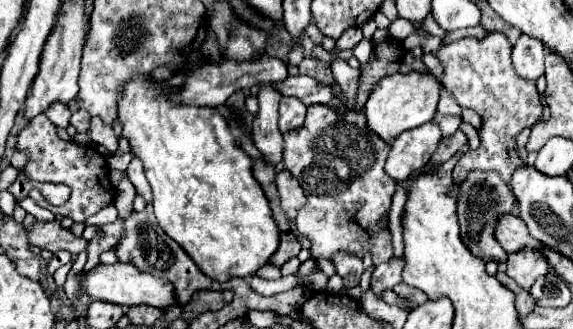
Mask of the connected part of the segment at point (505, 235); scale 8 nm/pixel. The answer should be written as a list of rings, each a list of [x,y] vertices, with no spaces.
[[[502,215],[498,219],[498,227],[496,227],[496,239],[500,241],[500,245],[504,245],[504,249],[508,253],[512,251],[520,251],[524,247],[532,247],[536,251],[544,251],[544,245],[540,245],[526,229],[526,223],[516,217],[516,215]]]

